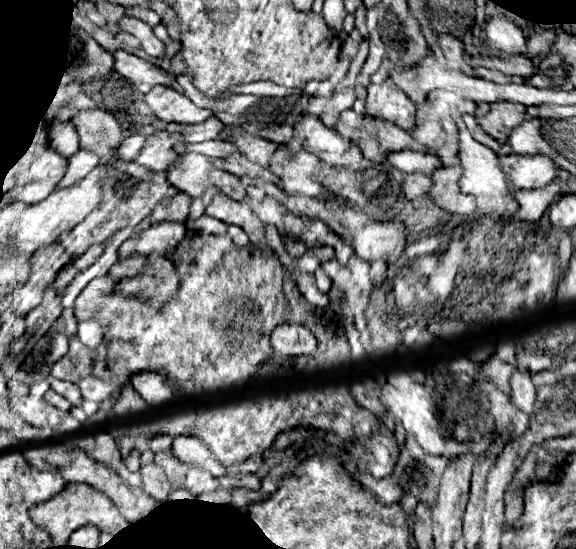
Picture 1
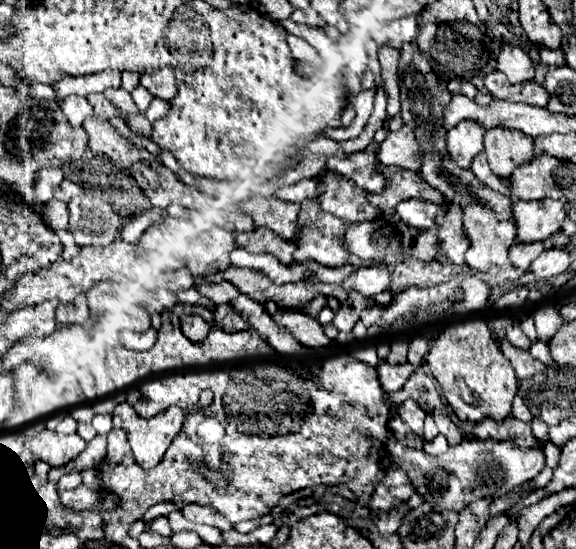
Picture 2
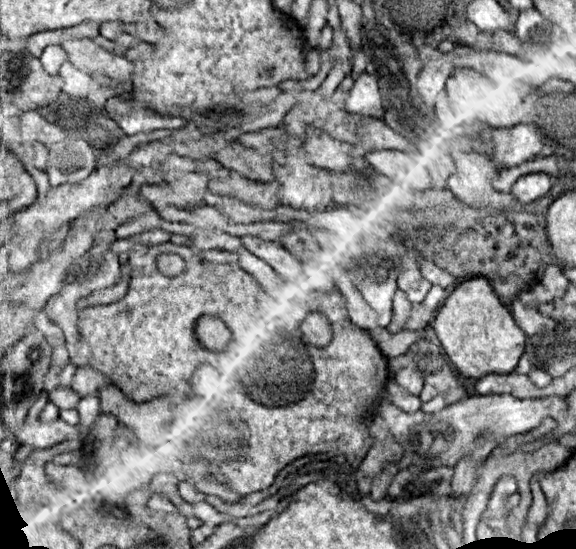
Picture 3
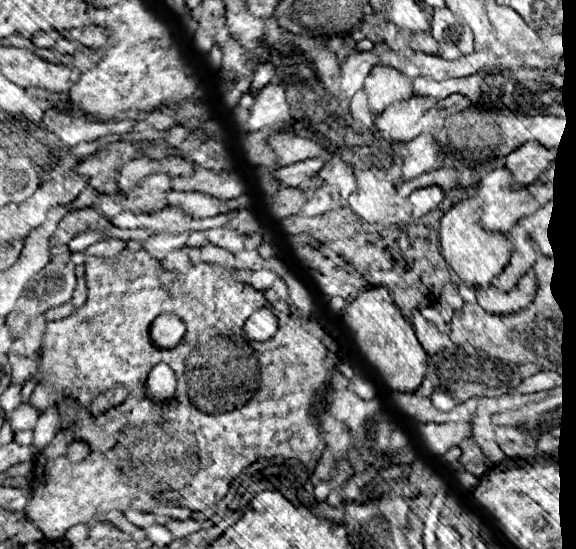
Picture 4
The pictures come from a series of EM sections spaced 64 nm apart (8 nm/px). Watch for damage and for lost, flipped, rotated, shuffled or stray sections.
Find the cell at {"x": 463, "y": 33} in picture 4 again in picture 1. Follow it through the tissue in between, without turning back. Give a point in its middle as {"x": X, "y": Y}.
{"x": 556, "y": 76}

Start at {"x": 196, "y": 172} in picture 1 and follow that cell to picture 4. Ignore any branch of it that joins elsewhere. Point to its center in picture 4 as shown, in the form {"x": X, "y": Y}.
{"x": 149, "y": 197}

